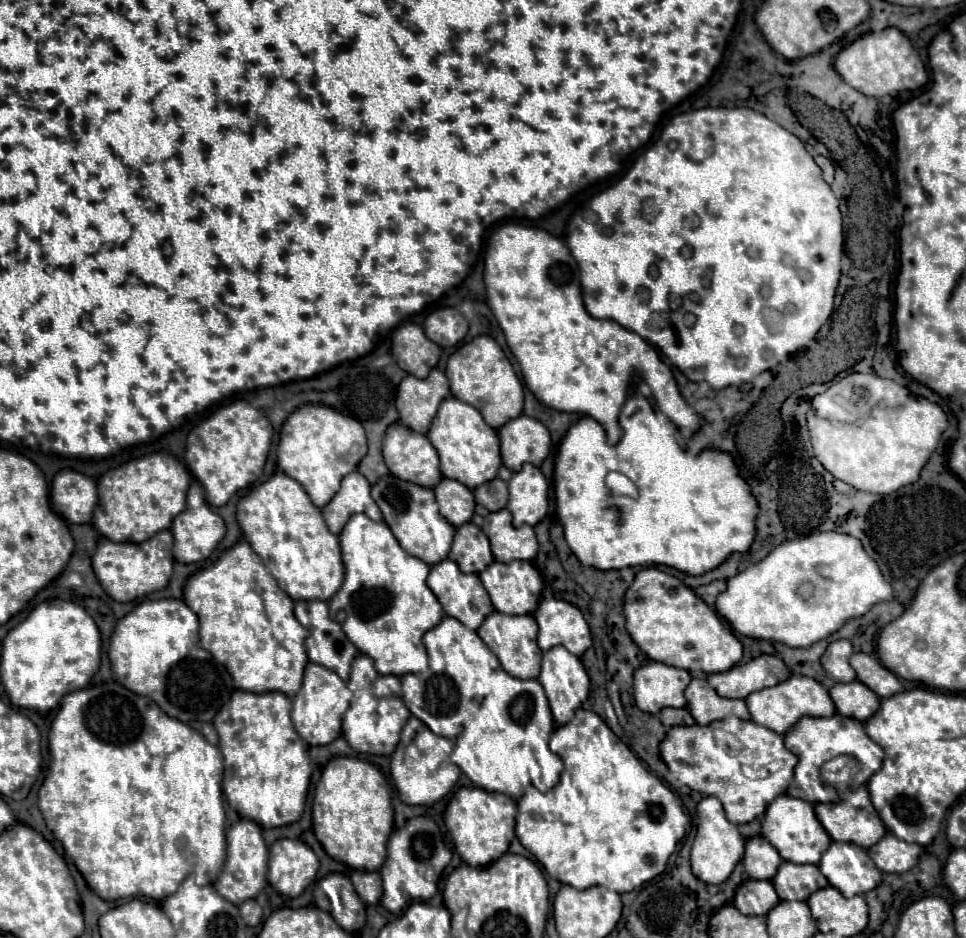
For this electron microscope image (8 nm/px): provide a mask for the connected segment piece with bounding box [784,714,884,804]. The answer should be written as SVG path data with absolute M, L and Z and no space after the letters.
M834 714L830 718L802 718L786 736L784 736L784 744L790 752L794 752L798 756L798 764L794 768L794 780L788 786L788 794L800 800L806 800L810 804L818 804L818 802L836 802L838 800L838 792L836 788L832 788L830 784L826 784L820 778L820 766L836 756L848 754L854 756L860 762L860 772L856 774L854 782L852 782L852 790L856 790L858 786L866 784L870 780L870 776L874 772L880 770L882 760L884 760L884 750L872 742L868 738L868 734L864 732L862 722L854 720L854 718L846 718L840 714Z

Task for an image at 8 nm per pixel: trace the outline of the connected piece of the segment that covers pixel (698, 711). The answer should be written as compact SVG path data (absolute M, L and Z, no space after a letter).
M692 678L684 694L688 700L688 710L698 724L710 724L732 716L740 720L750 720L750 712L744 700L730 700L718 696L704 678Z

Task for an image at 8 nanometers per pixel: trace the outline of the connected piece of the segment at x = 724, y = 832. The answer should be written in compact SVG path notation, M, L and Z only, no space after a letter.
M714 796L700 800L696 812L698 812L698 832L696 832L692 852L690 852L692 872L694 876L698 876L698 880L706 884L722 884L722 880L726 880L732 874L734 866L742 860L746 840L738 832L738 826L726 820L724 808Z

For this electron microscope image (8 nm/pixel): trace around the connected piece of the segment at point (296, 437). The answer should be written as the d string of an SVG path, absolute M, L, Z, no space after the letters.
M306 404L288 416L280 432L278 468L298 480L312 504L326 506L340 488L346 474L354 472L366 454L366 434L358 420L344 416L328 406Z

